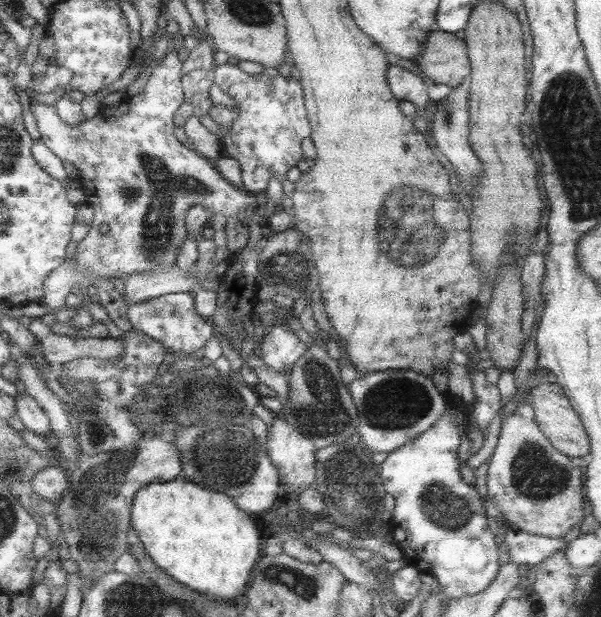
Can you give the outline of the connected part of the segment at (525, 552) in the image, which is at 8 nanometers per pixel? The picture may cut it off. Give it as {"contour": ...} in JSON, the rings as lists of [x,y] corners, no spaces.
{"contour":[[[509,529],[502,539],[508,547],[509,559],[517,565],[537,566],[552,556],[554,552],[564,549],[566,541],[562,538],[538,536],[529,532]]]}

